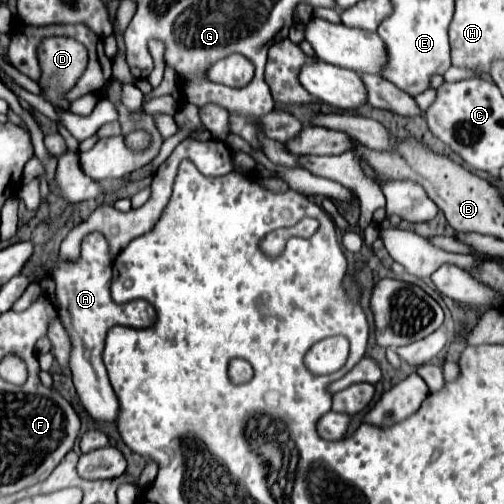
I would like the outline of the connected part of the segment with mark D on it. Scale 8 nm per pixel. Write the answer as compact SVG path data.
M47 38L37 50L41 64L39 86L45 90L45 98L51 104L59 104L69 110L69 102L63 94L79 80L87 66L87 50L73 38Z

